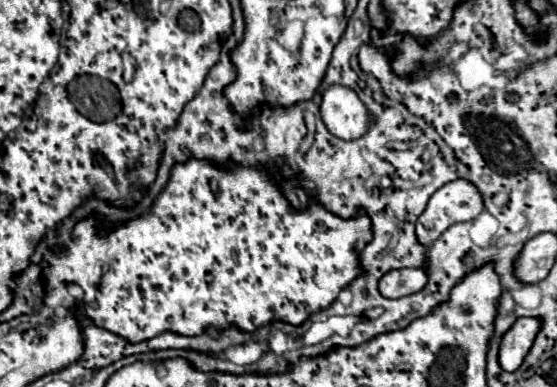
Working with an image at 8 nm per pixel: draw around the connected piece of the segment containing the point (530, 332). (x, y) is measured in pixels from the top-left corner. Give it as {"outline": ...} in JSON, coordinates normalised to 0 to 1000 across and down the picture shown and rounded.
{"outline":[[[934,819],[905,860],[901,886],[898,886],[898,917],[894,917],[894,938],[905,959],[926,959],[937,943],[966,855],[969,855],[966,824]]]}

